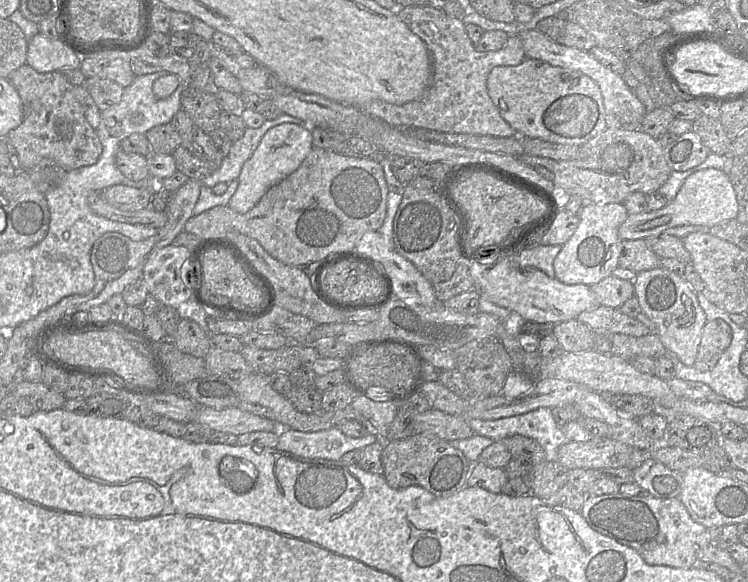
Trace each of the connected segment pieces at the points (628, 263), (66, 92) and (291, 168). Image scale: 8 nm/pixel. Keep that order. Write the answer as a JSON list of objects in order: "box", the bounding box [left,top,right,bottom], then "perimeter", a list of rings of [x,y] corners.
[{"box":[618,239,660,273],"perimeter":[[[645,239],[623,240],[618,267],[636,273],[660,266],[660,258],[647,246]]]},{"box":[5,64,102,172],"perimeter":[[[24,64],[14,70],[8,79],[21,98],[23,121],[5,139],[15,147],[21,171],[32,170],[42,160],[52,160],[67,172],[98,161],[102,144],[73,94],[74,85],[60,71],[39,73]]]},{"box":[228,123,313,214],"perimeter":[[[283,123],[270,128],[262,137],[252,156],[244,163],[238,177],[238,187],[228,206],[244,214],[254,208],[273,186],[296,171],[313,148],[310,126]]]}]

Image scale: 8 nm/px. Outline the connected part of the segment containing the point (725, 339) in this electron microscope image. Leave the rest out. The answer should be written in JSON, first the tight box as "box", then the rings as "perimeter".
{"box":[693,319,732,372],"perimeter":[[[722,319],[707,321],[693,367],[700,372],[712,370],[732,340],[732,331]]]}

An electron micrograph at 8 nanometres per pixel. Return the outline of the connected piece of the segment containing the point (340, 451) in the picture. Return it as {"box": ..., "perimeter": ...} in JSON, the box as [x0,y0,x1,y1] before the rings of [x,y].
{"box":[277,427,378,461],"perimeter":[[[279,427],[277,449],[304,458],[338,461],[345,453],[352,450],[362,450],[378,440],[376,434],[352,438],[345,435],[339,427],[315,432],[302,432]]]}

